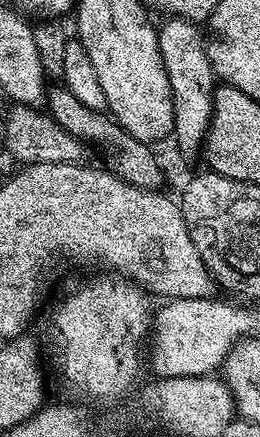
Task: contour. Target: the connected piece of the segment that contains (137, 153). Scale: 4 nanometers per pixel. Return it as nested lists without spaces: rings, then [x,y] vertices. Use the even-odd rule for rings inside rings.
[[[57,82],[57,85],[50,87],[47,92],[47,112],[53,118],[55,123],[70,132],[79,140],[84,141],[86,145],[102,144],[106,148],[105,152],[109,155],[107,161],[108,167],[121,178],[123,182],[127,182],[136,188],[143,190],[158,191],[166,183],[163,170],[159,168],[155,160],[155,154],[152,147],[143,142],[139,142],[135,138],[131,138],[125,132],[122,132],[120,124],[113,119],[112,115],[106,114],[104,111],[96,112],[87,106],[83,106],[79,102],[79,98],[75,98],[75,94],[71,94],[71,90],[66,88],[64,83]]]

